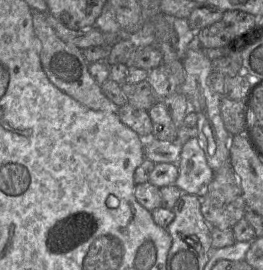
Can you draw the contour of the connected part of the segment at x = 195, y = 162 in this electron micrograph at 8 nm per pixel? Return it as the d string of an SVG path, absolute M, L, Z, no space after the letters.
M197 137L190 138L182 144L177 166L179 175L175 186L185 193L203 197L208 191L215 172L208 165Z

